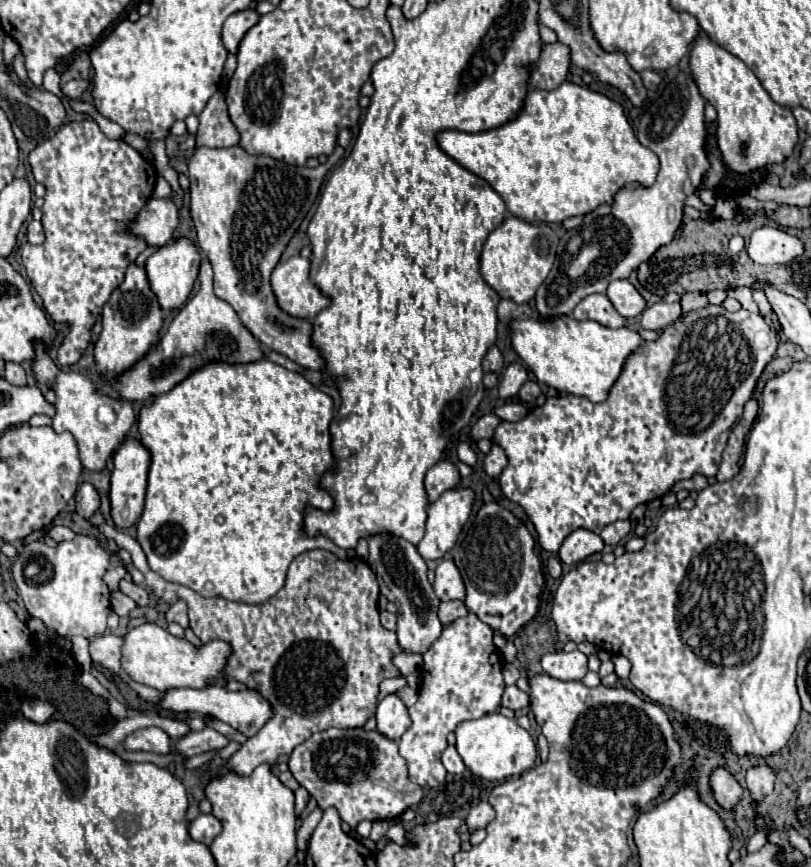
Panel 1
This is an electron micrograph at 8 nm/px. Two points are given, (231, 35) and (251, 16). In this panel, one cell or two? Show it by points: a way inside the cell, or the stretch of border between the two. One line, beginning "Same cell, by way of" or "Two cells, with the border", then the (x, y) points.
Same cell, by way of (249, 23)

